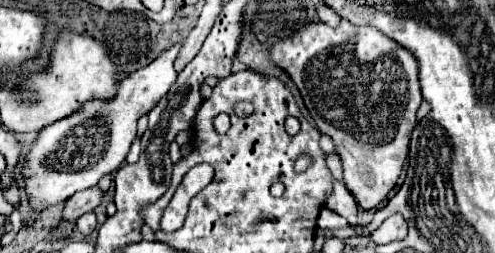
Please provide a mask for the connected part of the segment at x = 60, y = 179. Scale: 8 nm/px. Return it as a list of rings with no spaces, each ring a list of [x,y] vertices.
[[[181,45],[167,49],[151,65],[121,79],[119,93],[113,101],[89,101],[85,109],[39,131],[33,147],[25,155],[21,169],[25,195],[31,207],[31,213],[25,217],[27,227],[31,227],[47,207],[69,199],[77,191],[85,191],[97,185],[101,177],[117,171],[123,165],[137,135],[139,117],[147,115],[177,79],[173,61],[179,49]]]

